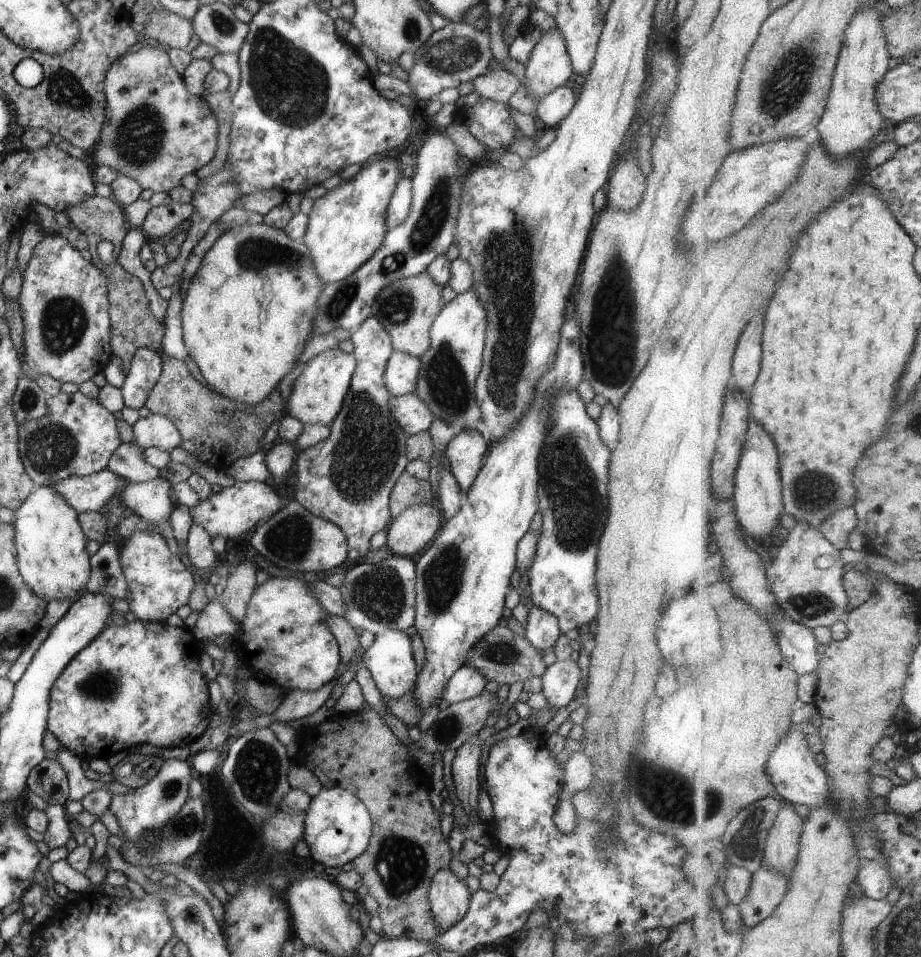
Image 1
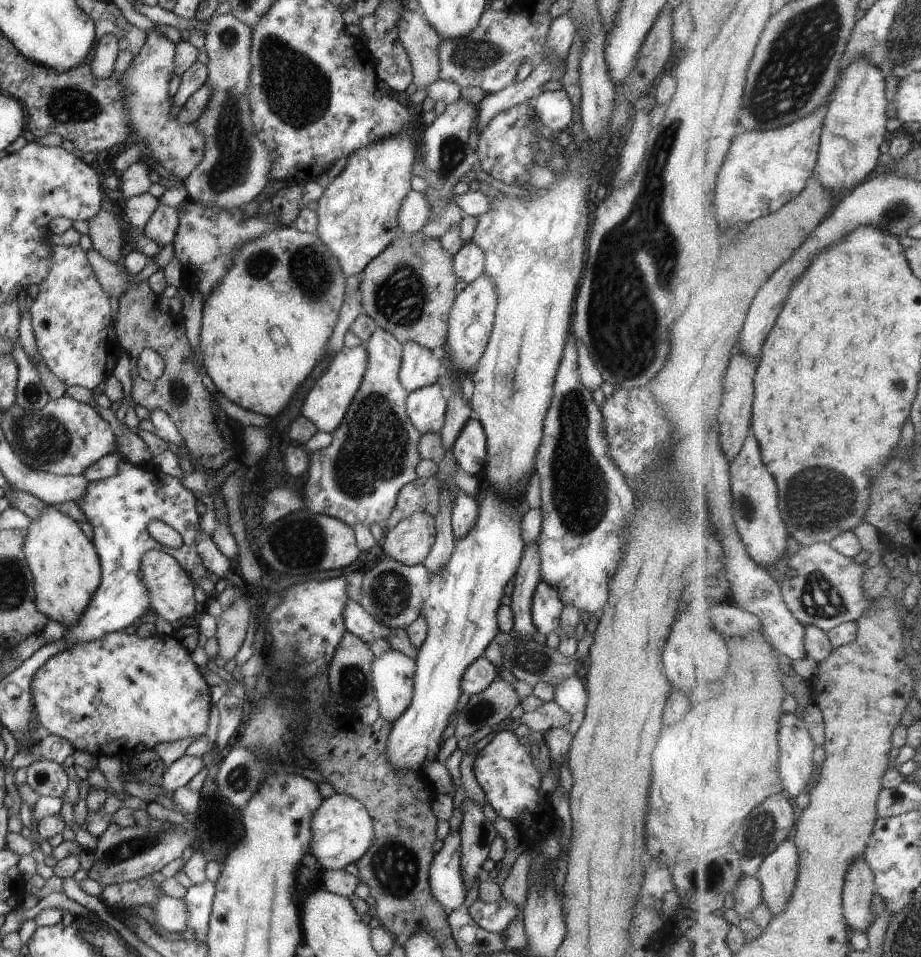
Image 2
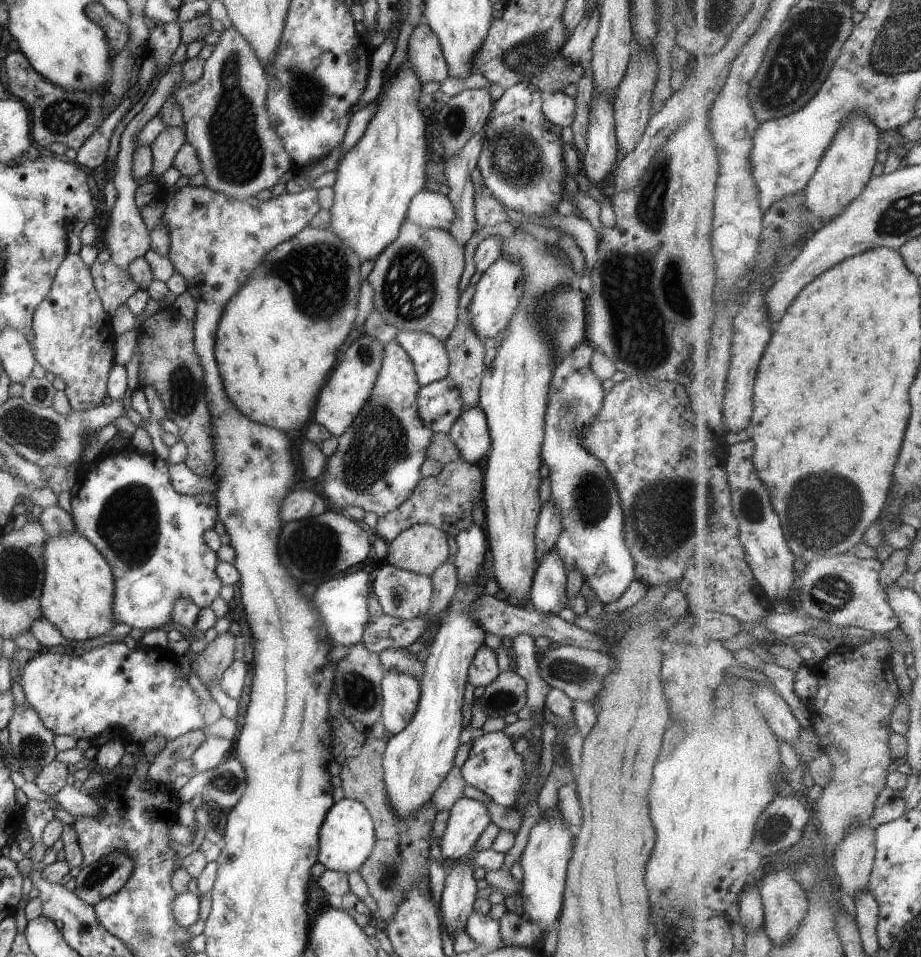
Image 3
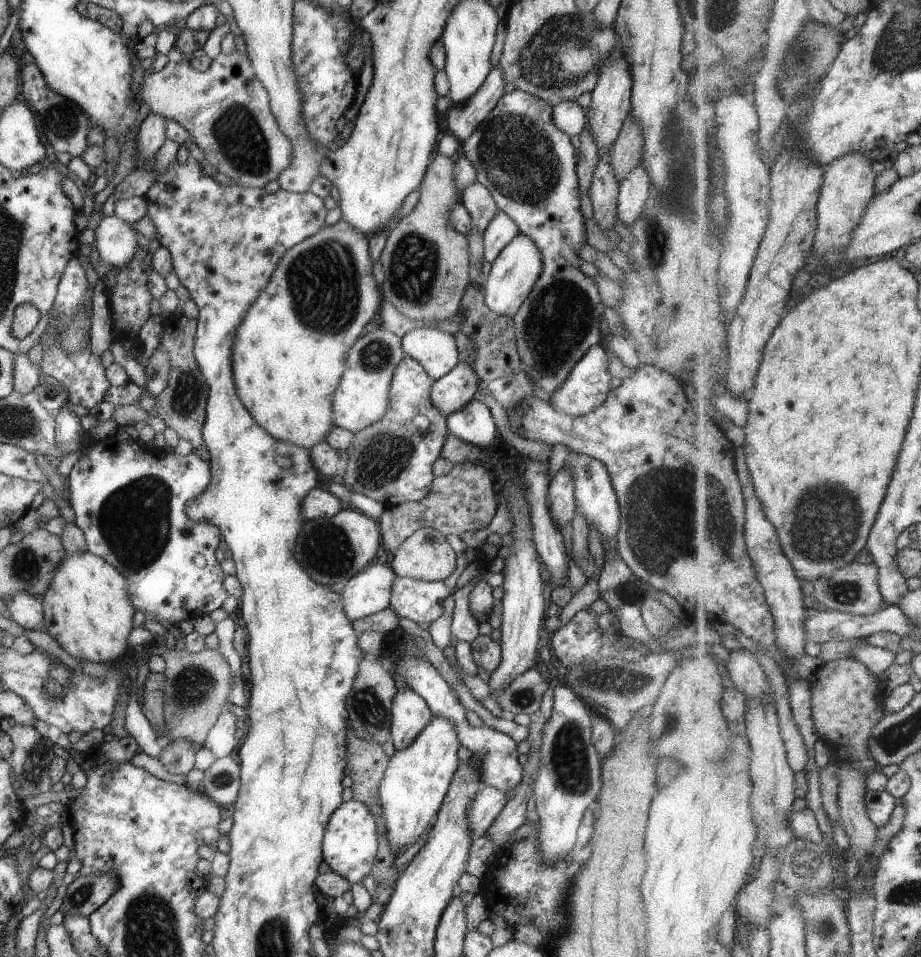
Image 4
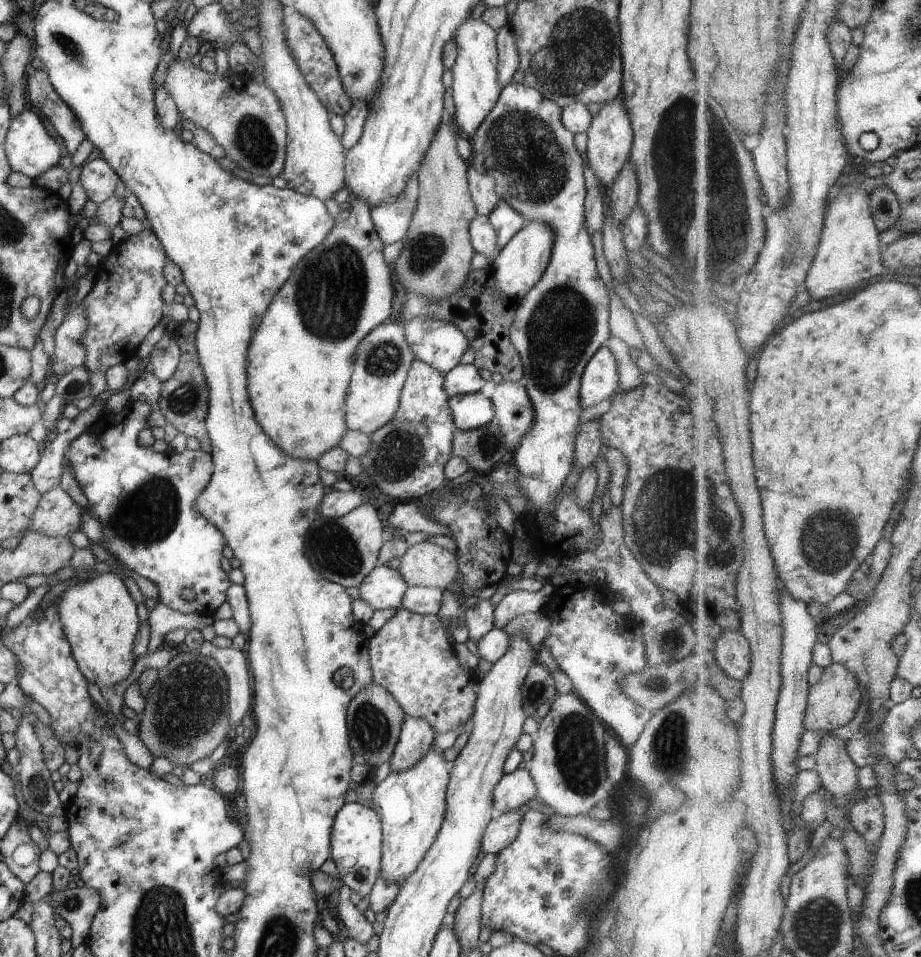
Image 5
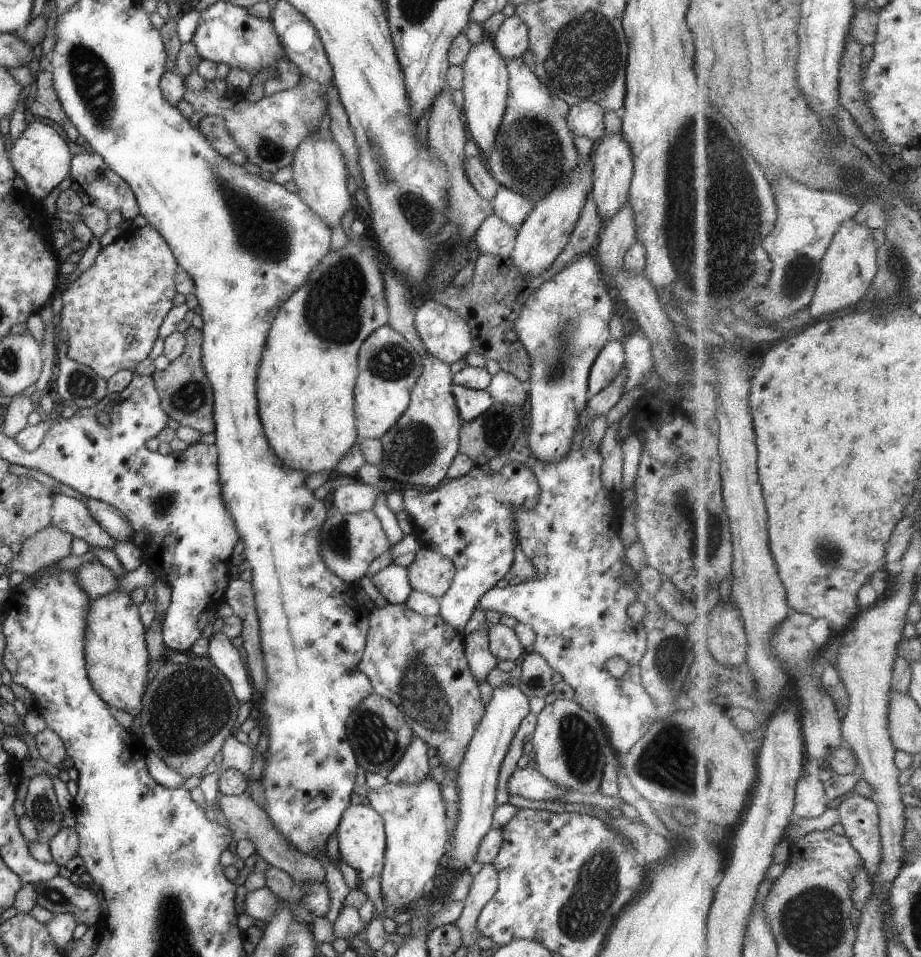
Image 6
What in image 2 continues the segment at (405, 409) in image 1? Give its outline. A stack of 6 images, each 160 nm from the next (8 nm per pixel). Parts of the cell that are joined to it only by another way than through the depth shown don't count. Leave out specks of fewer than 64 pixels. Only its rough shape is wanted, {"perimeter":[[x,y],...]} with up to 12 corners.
{"perimeter":[[439,383],[408,393],[416,431],[438,433],[446,393]]}

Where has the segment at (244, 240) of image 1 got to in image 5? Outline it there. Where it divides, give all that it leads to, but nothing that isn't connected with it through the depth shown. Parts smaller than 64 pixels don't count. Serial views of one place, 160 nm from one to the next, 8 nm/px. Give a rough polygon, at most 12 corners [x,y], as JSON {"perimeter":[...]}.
{"perimeter":[[370,206],[296,262],[247,347],[255,420],[316,462],[391,314]]}

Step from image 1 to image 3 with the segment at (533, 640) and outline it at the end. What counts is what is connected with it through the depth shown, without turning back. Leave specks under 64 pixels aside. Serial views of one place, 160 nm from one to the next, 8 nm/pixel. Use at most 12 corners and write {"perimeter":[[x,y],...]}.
{"perimeter":[[556,548],[538,560],[530,607],[567,606],[566,571]]}

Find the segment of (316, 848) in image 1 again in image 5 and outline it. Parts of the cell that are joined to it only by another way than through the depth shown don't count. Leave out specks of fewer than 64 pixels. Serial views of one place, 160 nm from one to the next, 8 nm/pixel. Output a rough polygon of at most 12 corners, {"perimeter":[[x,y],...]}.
{"perimeter":[[343,803],[331,827],[338,878],[362,897],[380,873],[381,821]]}

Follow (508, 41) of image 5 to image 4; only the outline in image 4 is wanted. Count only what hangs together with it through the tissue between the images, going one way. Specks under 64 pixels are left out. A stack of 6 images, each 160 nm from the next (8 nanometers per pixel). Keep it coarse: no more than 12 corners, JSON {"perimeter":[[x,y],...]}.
{"perimeter":[[495,63],[466,101],[445,110],[445,124],[459,143],[495,106],[505,88]]}

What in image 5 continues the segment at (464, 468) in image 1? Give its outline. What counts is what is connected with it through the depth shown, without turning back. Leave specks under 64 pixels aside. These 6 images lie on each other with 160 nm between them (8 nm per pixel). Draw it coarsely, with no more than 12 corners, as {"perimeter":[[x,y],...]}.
{"perimeter":[[479,391],[447,399],[455,428],[471,430],[494,416]]}

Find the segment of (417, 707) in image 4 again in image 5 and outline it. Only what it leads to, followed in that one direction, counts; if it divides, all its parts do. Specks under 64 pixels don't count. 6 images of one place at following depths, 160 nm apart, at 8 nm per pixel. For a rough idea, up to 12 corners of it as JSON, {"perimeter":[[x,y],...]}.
{"perimeter":[[404,715],[390,770],[411,768],[432,746],[431,725]]}

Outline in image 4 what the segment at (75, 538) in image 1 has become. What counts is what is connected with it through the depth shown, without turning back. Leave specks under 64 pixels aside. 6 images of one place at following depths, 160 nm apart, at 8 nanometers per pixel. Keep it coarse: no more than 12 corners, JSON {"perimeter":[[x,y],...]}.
{"perimeter":[[88,551],[61,560],[45,631],[77,661],[129,651],[126,580]]}

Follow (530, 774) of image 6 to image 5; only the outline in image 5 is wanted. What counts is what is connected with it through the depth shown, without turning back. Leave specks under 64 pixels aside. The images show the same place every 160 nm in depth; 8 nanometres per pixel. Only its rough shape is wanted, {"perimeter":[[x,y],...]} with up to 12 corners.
{"perimeter":[[527,766],[501,775],[492,816],[518,809],[535,796]]}

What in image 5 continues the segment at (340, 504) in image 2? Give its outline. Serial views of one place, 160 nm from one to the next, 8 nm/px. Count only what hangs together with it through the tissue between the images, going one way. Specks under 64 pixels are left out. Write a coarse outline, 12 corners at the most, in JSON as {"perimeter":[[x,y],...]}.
{"perimeter":[[413,359],[362,471],[394,501],[445,482],[455,426],[440,370]]}

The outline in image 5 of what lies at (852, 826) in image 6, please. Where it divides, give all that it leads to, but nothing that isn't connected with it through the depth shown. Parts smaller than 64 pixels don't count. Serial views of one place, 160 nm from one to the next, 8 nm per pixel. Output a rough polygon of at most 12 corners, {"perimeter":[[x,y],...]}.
{"perimeter":[[877,795],[857,801],[848,818],[873,851],[886,831]]}

